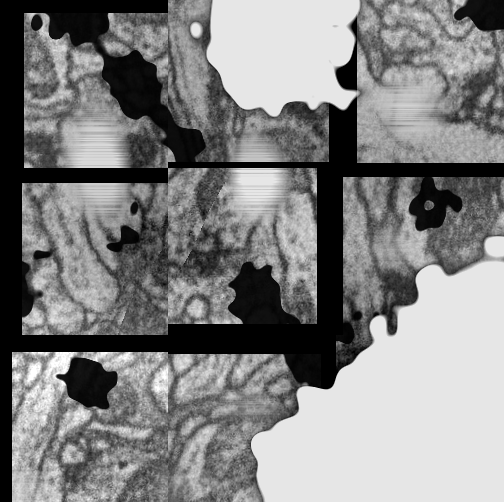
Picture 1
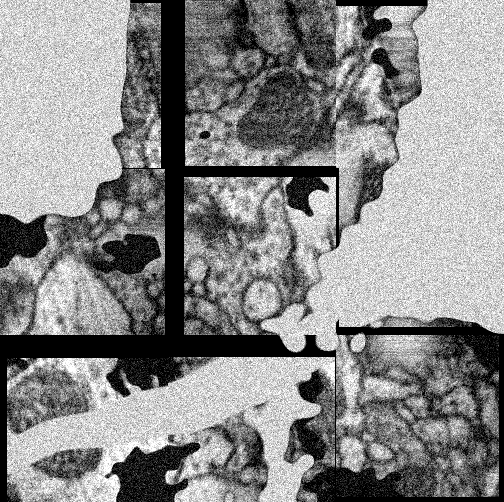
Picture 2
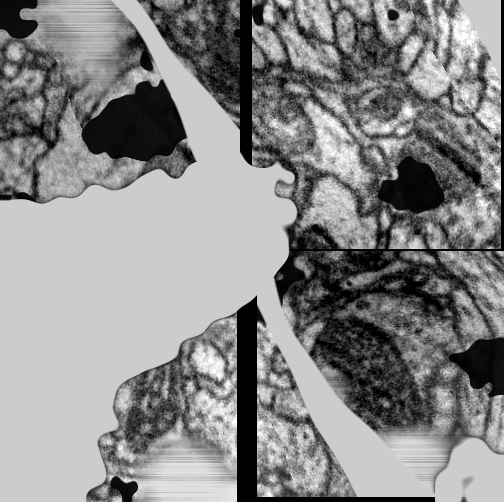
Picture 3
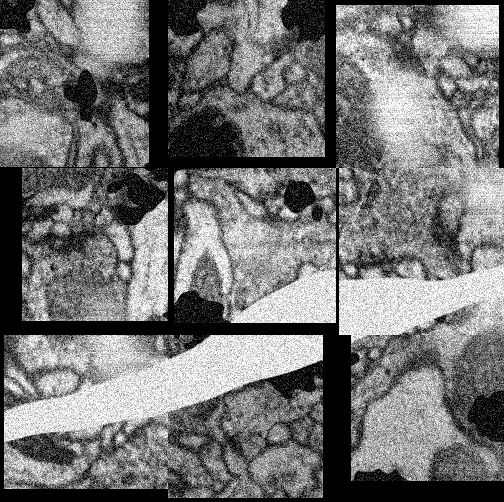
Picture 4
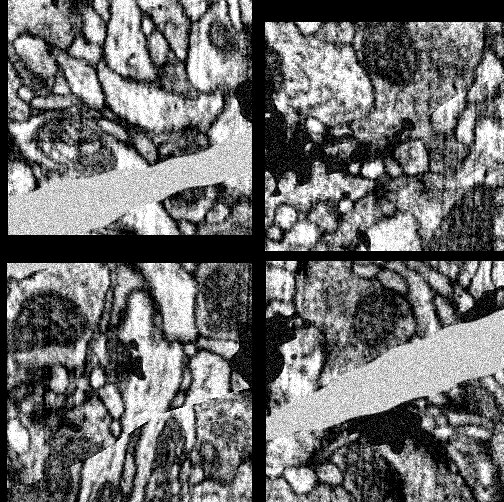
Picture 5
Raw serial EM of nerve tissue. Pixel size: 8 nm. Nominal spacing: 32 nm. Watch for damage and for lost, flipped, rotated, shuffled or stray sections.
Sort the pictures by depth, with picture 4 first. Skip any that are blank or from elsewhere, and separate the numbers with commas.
4, 5, 3, 1, 2

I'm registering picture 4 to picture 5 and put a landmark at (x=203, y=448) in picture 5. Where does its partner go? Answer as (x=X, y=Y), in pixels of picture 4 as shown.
(x=239, y=288)

